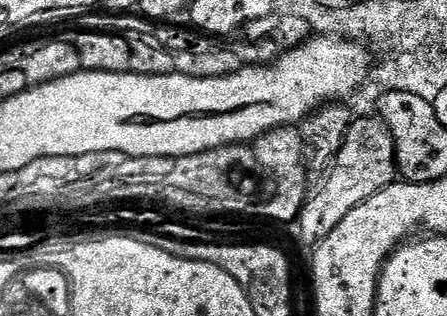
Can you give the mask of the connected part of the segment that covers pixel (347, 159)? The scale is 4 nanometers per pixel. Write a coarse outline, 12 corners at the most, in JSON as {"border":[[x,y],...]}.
{"border":[[356,117],[299,212],[313,248],[397,178],[391,130]]}

